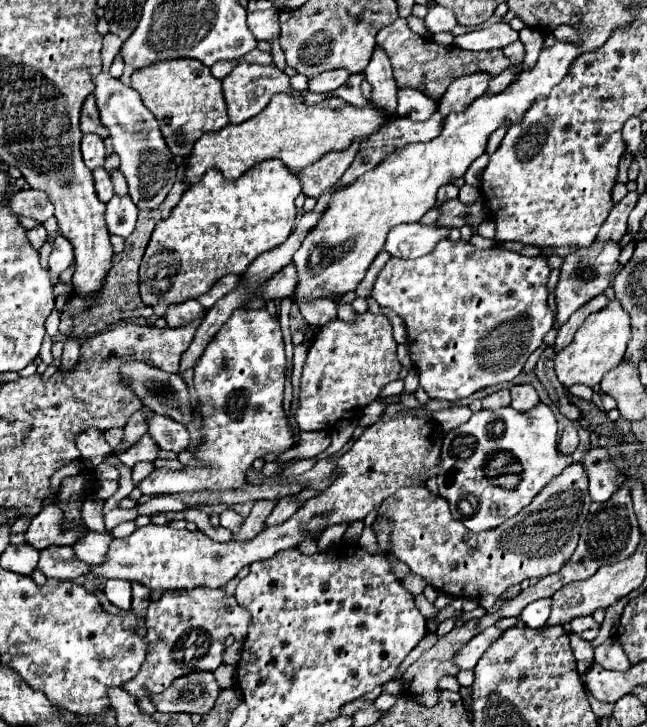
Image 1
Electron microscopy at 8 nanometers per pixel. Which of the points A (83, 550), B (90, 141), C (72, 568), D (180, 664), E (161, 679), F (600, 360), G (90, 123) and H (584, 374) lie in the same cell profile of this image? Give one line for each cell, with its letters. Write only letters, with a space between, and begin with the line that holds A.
A
B
C
D E
F H
G

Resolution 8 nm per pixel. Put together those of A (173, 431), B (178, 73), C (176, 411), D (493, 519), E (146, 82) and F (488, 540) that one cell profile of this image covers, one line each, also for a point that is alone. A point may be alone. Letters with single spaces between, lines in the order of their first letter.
A
B E
C
D
F

